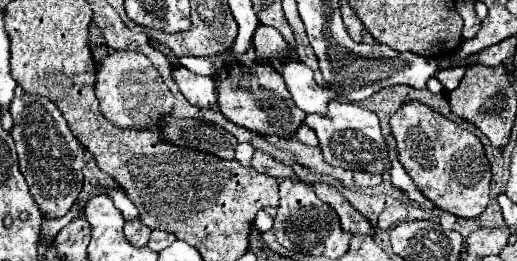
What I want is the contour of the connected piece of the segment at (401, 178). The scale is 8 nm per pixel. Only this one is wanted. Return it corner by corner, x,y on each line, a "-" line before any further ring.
389,147
389,151
391,151
391,171
389,171
391,183
393,183
395,187
403,189
403,191
409,195
409,199
417,201
419,205
425,205
425,207
433,207
433,205
431,205
431,201
429,201
429,199
425,199
425,197
423,197
423,193
421,193
421,191
417,191
417,187
413,185
411,177
409,177
409,175
407,175
407,171
403,169
403,165
399,163
395,149
393,149
393,147

